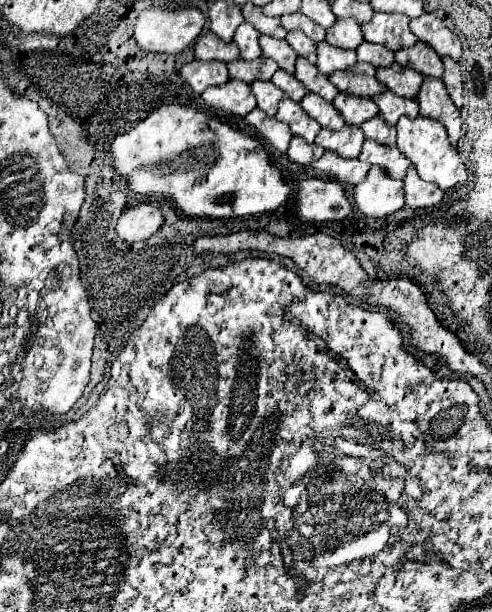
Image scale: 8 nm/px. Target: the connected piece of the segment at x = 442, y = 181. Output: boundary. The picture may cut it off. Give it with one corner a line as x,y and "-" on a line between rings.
401,116
395,126
397,126
397,146
399,146
399,150
415,164
415,168
417,168
417,172
423,180
435,182
443,192
447,192
449,188
467,180
465,164
463,164
457,148
449,144
447,130
445,130
445,126
441,126
439,120
425,118
425,116
417,116
417,118

